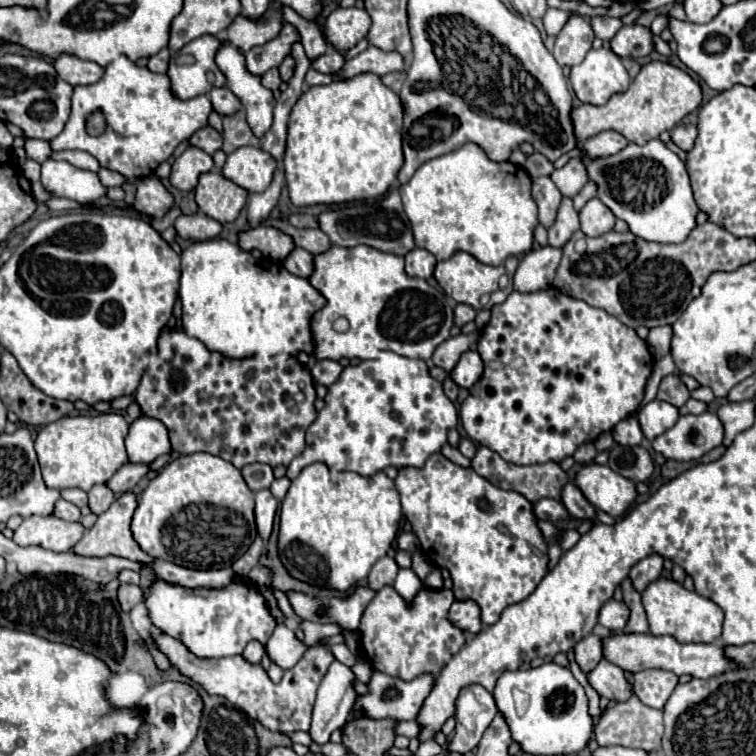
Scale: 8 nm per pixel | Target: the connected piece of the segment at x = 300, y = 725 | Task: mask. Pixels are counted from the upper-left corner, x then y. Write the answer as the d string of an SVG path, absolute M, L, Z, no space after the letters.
M152 635L152 639L170 657L172 665L180 673L184 673L192 681L200 683L210 695L226 697L230 703L244 709L250 717L260 721L264 727L268 727L270 731L280 731L280 733L310 731L316 689L318 689L322 677L326 675L326 669L334 661L330 647L324 643L316 643L306 649L302 659L292 669L284 671L284 677L280 679L280 683L272 683L272 679L268 677L262 663L250 665L242 655L220 657L220 659L202 659L202 657L190 653L190 649L186 649L186 645L182 645L182 641L178 641L170 635Z

